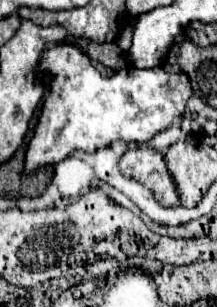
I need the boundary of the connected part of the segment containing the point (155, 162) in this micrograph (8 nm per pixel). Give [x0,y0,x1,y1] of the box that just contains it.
[120,147,180,207]

